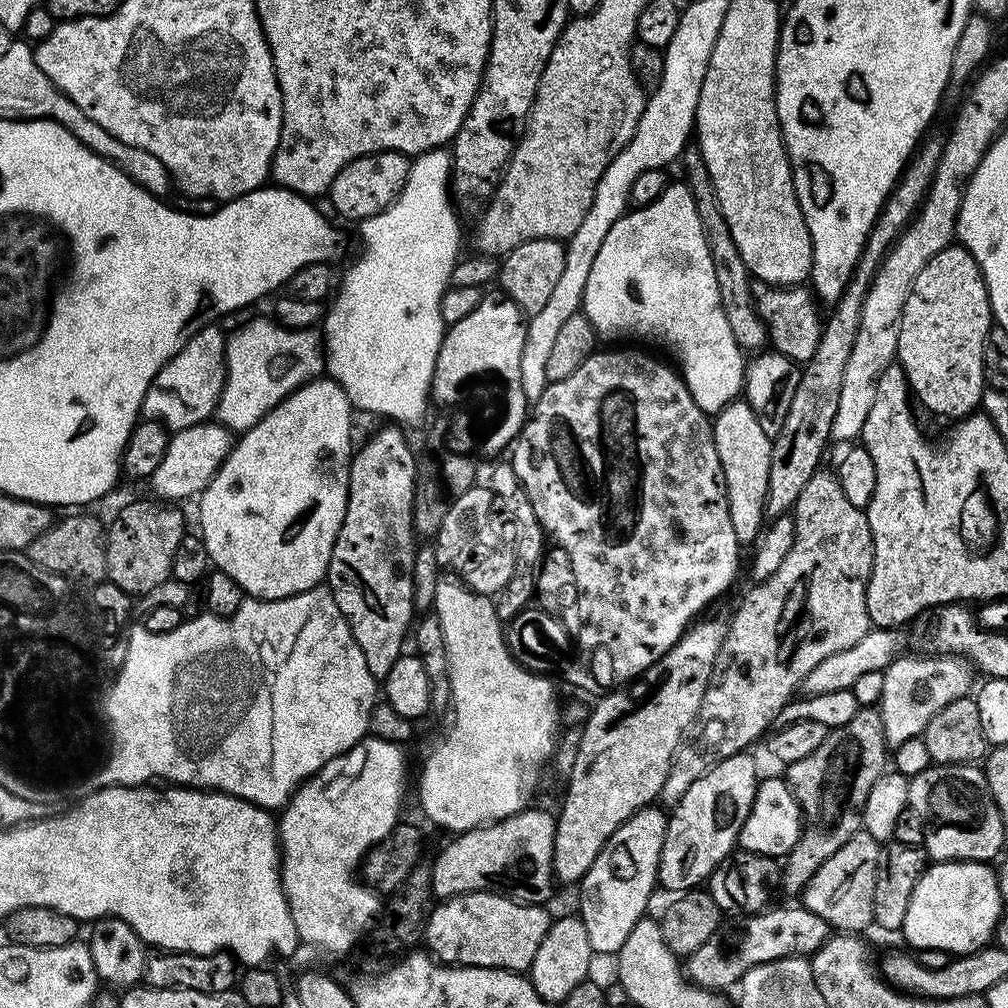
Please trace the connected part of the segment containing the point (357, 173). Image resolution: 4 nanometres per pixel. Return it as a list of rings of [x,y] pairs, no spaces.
[[[375,152],[360,156],[345,166],[338,178],[334,178],[332,187],[326,193],[327,199],[332,199],[332,208],[338,215],[354,222],[364,221],[391,206],[404,189],[409,167],[409,157],[403,152]]]

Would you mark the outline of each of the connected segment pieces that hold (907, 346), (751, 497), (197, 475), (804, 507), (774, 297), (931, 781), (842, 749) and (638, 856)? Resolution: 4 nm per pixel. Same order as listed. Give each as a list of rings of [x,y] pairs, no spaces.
[[[949,246],[934,254],[914,278],[898,330],[898,363],[908,375],[915,399],[940,416],[973,415],[980,408],[986,387],[984,343],[993,326],[992,307],[979,262],[962,246]]]
[[[743,398],[733,400],[721,412],[715,413],[712,420],[712,433],[714,434],[714,446],[718,446],[718,462],[722,462],[724,471],[726,498],[730,510],[730,522],[734,522],[734,534],[741,546],[755,545],[766,524],[766,494],[770,482],[773,437],[768,436],[766,430],[762,430],[754,410],[750,410],[747,400]]]
[[[205,422],[173,431],[166,446],[166,455],[150,478],[150,484],[157,492],[155,495],[164,502],[180,502],[176,500],[184,500],[187,496],[199,497],[226,462],[233,443],[233,433],[219,422]]]
[[[821,470],[810,478],[810,482],[806,482],[802,494],[798,494],[794,519],[794,546],[790,546],[786,562],[782,562],[782,566],[778,566],[777,572],[766,582],[751,585],[752,589],[745,594],[744,601],[732,616],[732,624],[730,620],[727,625],[698,714],[676,749],[666,774],[666,782],[658,797],[661,805],[677,804],[686,790],[690,790],[690,786],[706,774],[706,770],[748,750],[760,735],[763,737],[775,725],[779,711],[797,695],[814,666],[818,666],[824,658],[862,642],[873,627],[868,616],[868,579],[872,576],[874,546],[867,511],[853,506],[846,499],[842,482],[835,471]]]
[[[753,279],[752,301],[757,314],[768,328],[770,344],[775,351],[781,352],[786,358],[795,360],[801,366],[807,364],[810,358],[814,358],[814,350],[818,350],[820,341],[822,312],[820,316],[821,305],[811,287],[781,286],[768,284],[765,280]]]
[[[975,763],[938,764],[922,770],[922,774],[908,781],[908,802],[911,808],[918,810],[918,814],[922,814],[926,825],[922,847],[933,861],[992,862],[1001,855],[1006,826],[992,797],[983,767]]]
[[[864,706],[850,722],[829,731],[828,737],[806,758],[787,765],[788,786],[800,803],[804,818],[803,843],[839,846],[861,831],[860,811],[864,809],[870,786],[886,770],[890,760],[890,745],[884,738],[884,722],[879,711]]]
[[[660,806],[641,808],[604,843],[594,866],[578,885],[580,909],[578,915],[586,926],[590,946],[597,957],[615,957],[622,950],[630,930],[645,919],[651,892],[658,886],[660,855],[668,829],[668,816]]]

